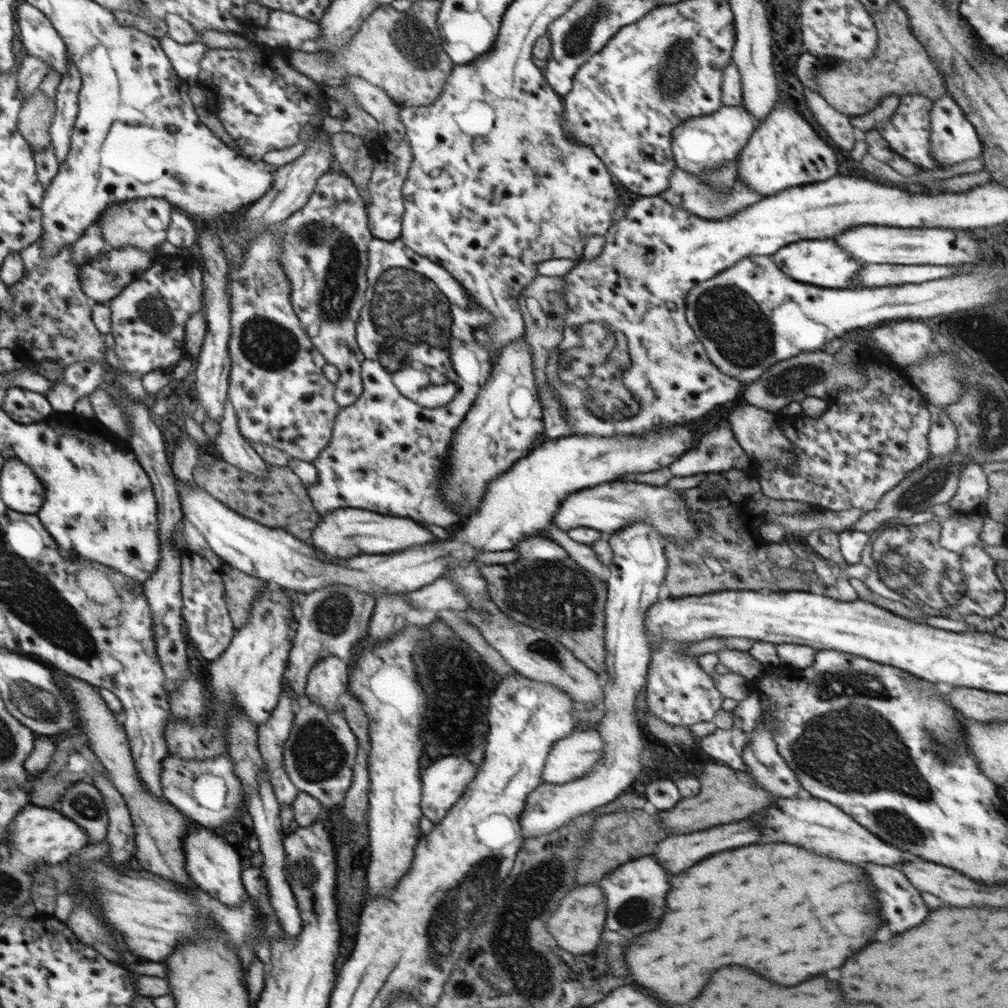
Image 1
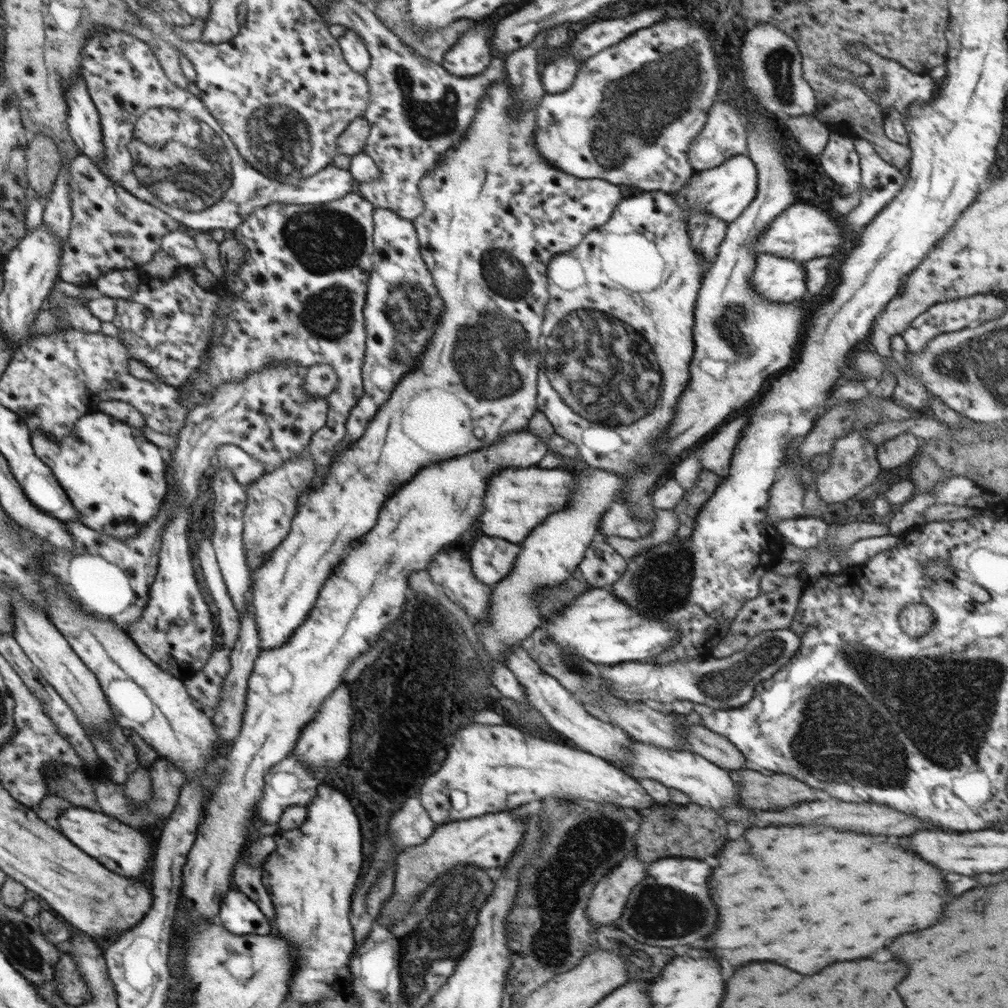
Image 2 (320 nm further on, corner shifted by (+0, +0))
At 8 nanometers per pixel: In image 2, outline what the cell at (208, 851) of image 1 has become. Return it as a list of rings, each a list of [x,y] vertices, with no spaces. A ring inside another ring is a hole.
[[[234,886],[222,897],[218,922],[238,935],[268,935],[271,929],[258,905]]]

